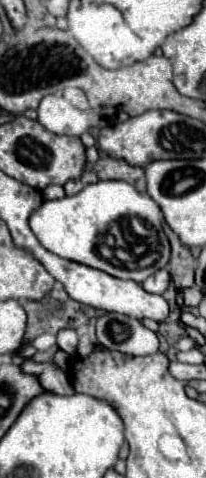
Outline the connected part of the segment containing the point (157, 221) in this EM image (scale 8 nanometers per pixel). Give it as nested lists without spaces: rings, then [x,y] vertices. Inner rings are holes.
[[[98,181],[72,197],[44,201],[30,215],[30,229],[50,253],[136,283],[146,281],[158,269],[166,267],[170,259],[170,243],[162,229],[160,207],[126,181]],[[132,217],[138,217],[146,229],[138,237],[130,227]]]

